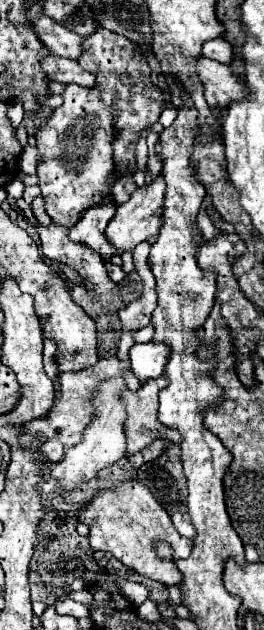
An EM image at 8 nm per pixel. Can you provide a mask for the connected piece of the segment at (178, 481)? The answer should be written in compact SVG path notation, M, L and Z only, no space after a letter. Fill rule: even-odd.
M168 442L170 448L162 452L156 460L144 464L138 470L138 480L160 500L160 504L172 512L186 512L186 480L180 464L180 448L176 442Z

